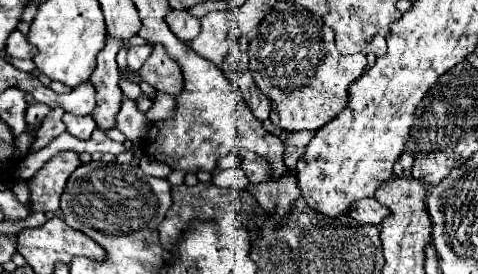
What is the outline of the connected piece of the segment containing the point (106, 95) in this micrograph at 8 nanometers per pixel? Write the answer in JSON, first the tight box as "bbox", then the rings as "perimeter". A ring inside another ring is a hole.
{"bbox":[92,39,122,131],"perimeter":[[[106,39],[106,47],[98,55],[98,67],[92,73],[92,83],[96,87],[96,107],[92,111],[92,117],[96,121],[96,127],[100,131],[110,131],[116,127],[116,115],[120,111],[122,103],[122,91],[120,91],[120,71],[116,65],[116,53],[120,51],[122,43],[116,43],[116,39]]]}

